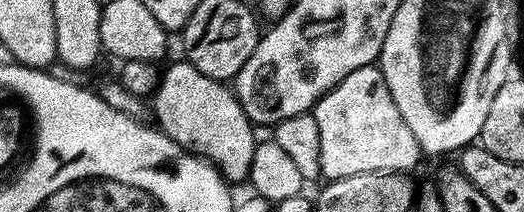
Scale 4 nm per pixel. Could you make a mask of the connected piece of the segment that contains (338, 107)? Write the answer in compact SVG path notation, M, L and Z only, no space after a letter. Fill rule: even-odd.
M377 65L356 68L356 72L348 72L348 76L344 76L344 80L336 84L336 88L329 90L315 103L312 113L316 120L316 128L320 128L320 168L323 179L333 180L361 174L405 175L417 168L418 158L420 159L417 140L409 124L404 122L400 109L396 108L392 92L388 92L388 84Z

